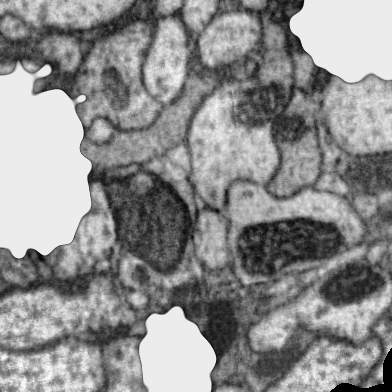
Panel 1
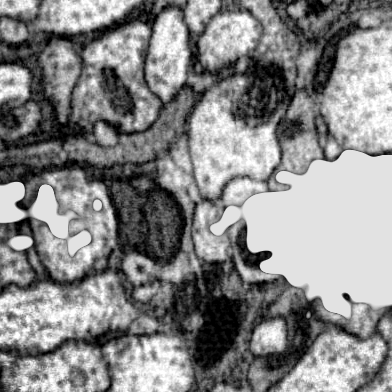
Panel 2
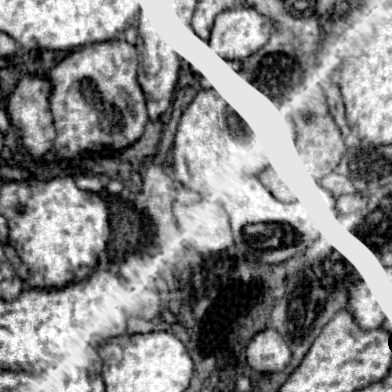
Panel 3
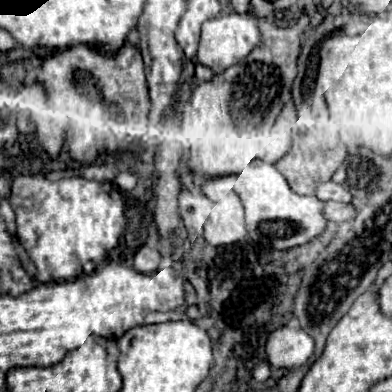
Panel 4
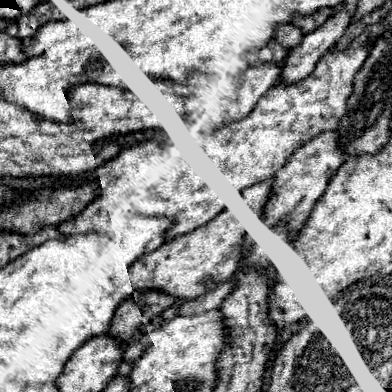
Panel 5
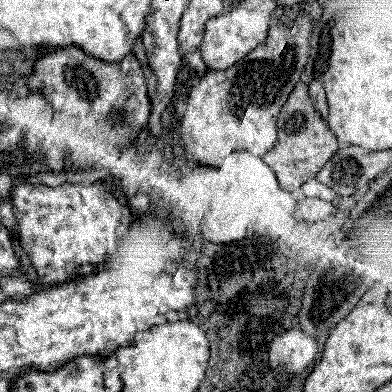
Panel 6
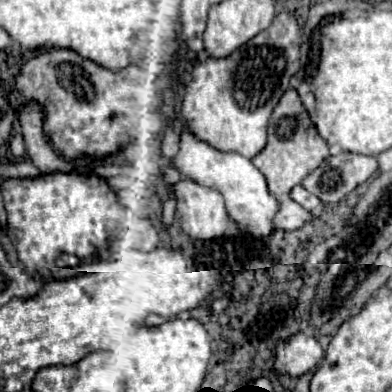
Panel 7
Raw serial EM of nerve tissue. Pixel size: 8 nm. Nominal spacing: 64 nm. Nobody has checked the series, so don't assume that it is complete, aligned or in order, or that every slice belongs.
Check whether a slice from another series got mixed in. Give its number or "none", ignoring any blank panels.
5

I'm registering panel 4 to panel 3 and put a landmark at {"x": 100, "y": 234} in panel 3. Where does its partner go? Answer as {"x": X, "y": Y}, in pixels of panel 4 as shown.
{"x": 111, "y": 230}

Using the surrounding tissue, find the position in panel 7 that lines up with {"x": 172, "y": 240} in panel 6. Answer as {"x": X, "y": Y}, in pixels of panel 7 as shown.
{"x": 161, "y": 220}

